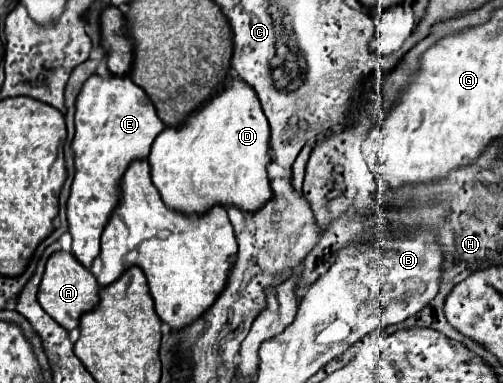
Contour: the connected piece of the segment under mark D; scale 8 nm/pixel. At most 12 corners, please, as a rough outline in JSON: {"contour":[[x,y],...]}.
{"contour":[[236,77],[148,155],[176,213],[272,199],[270,127]]}

